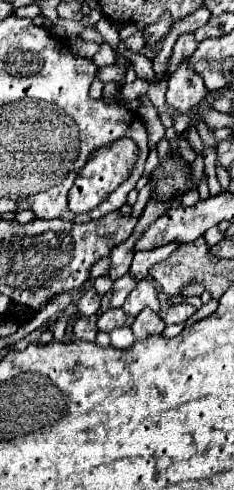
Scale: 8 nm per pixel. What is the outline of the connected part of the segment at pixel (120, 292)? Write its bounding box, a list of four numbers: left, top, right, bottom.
[111,275,137,307]

